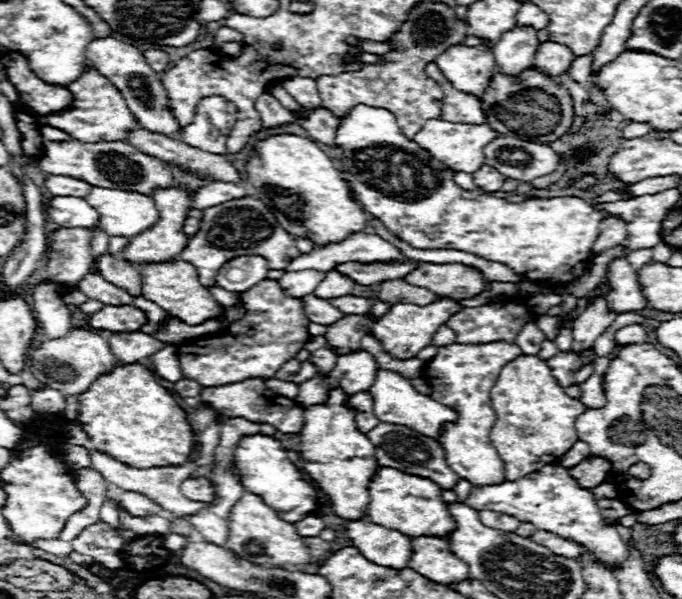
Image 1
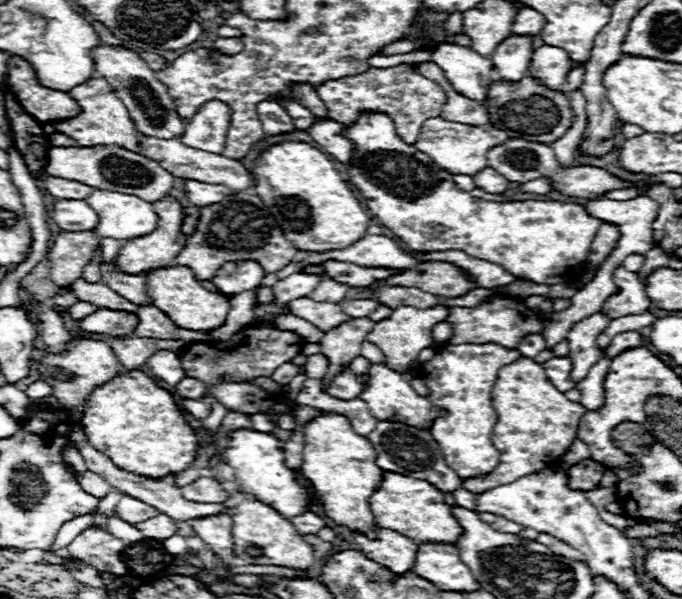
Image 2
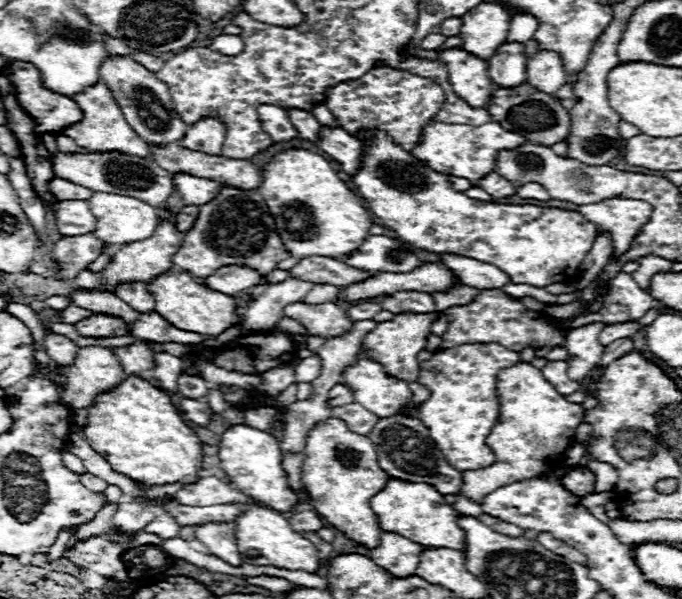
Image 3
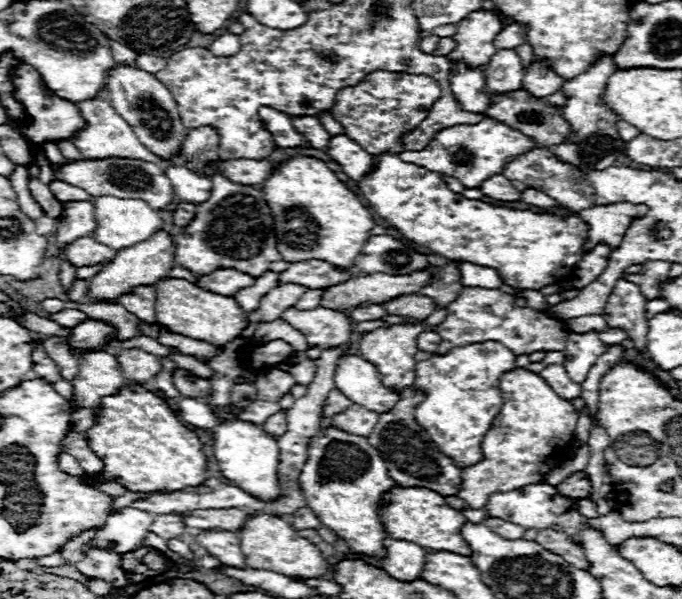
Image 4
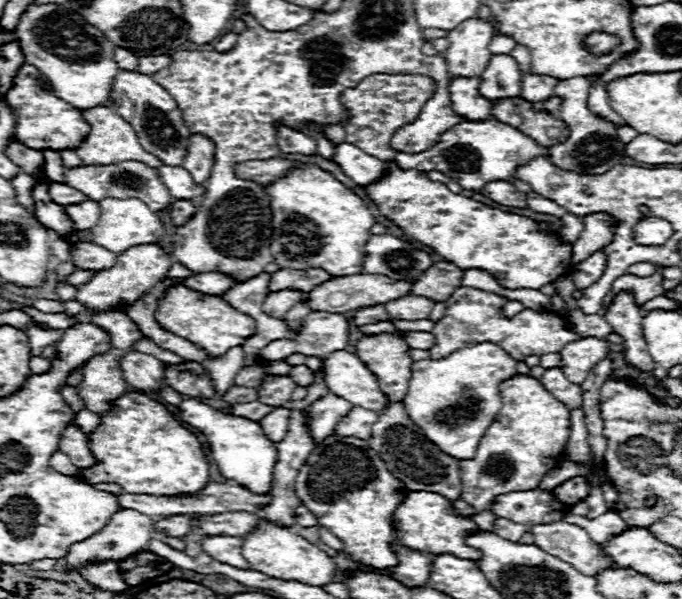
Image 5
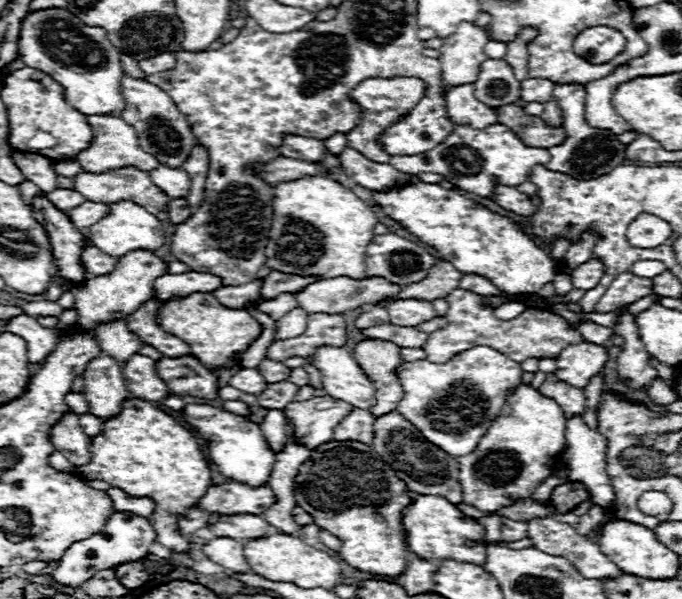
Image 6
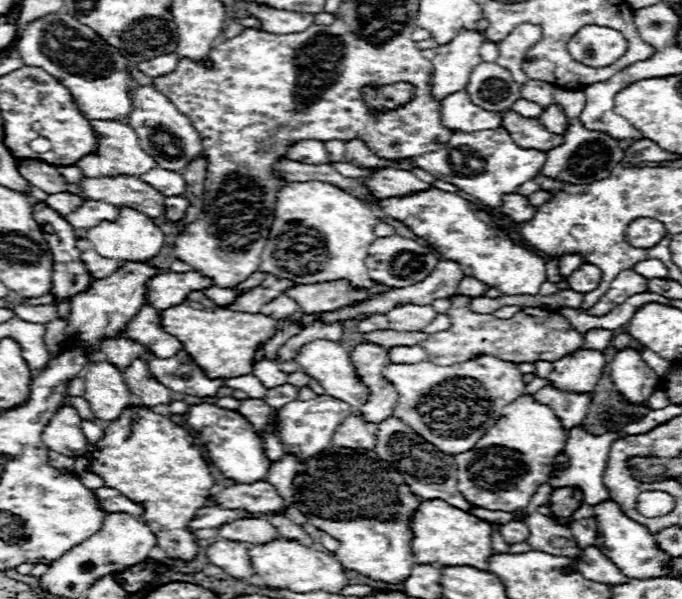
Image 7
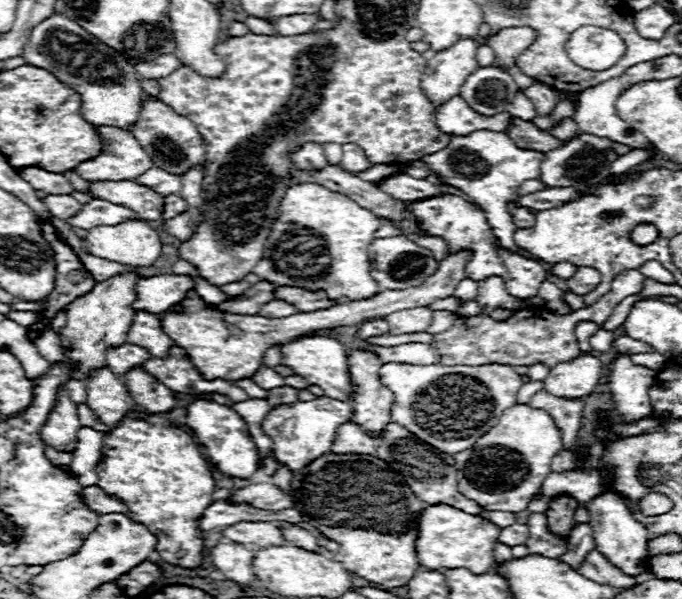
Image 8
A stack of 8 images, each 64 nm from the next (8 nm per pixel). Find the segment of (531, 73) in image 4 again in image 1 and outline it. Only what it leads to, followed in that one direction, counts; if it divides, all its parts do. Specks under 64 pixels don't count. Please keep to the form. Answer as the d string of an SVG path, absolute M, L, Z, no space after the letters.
M546 40L538 46L538 56L534 56L534 66L542 68L544 72L550 72L550 76L560 76L564 70L570 68L574 58L576 56L566 44Z

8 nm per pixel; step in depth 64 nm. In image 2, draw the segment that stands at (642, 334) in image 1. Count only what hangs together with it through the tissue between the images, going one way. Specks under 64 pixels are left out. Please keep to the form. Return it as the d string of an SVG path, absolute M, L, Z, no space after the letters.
M632 330L632 332L622 332L618 334L612 344L610 344L610 350L606 348L606 356L618 356L618 352L624 352L626 348L634 348L634 346L640 346L642 344L642 336L640 332Z

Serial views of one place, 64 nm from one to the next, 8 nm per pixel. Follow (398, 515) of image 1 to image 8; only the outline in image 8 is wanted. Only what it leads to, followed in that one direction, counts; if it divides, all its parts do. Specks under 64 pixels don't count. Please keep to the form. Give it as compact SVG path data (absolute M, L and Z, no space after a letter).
M448 504L426 506L418 516L418 538L416 556L426 568L470 568L470 572L488 572L494 562L494 544L498 540L500 528L492 522L466 514Z

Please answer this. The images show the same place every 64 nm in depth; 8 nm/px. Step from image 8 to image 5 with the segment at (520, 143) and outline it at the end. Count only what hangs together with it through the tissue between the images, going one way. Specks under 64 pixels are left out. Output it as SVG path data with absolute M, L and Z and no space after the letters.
M504 98L494 102L492 116L518 128L524 136L530 136L540 146L554 146L568 138L568 128L562 120L550 112L536 112L534 104L524 98Z

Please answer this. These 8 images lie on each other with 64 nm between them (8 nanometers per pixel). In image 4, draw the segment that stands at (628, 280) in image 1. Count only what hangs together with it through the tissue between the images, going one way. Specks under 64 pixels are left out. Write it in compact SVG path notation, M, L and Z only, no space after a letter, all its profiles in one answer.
M624 276L616 282L602 312L604 320L612 328L624 328L630 332L630 340L636 348L646 352L646 304L640 288L628 282Z

